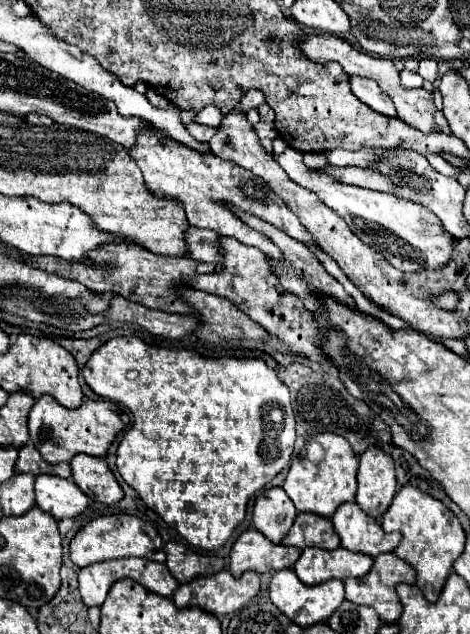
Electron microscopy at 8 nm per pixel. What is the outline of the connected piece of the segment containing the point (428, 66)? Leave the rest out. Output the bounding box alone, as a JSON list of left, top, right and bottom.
[418,58,438,82]

